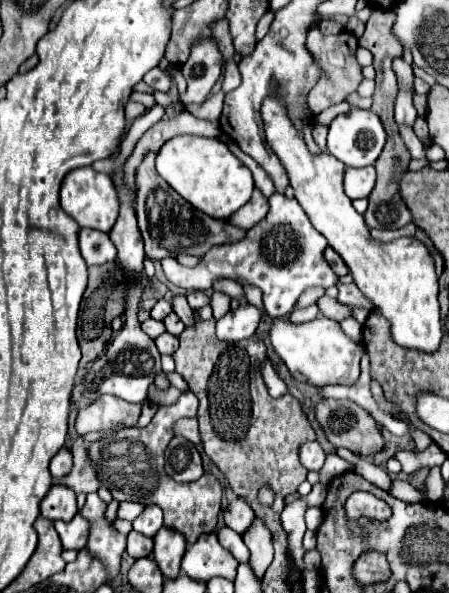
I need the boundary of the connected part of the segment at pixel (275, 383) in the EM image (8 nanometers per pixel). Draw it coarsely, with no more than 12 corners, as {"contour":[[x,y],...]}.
{"contour":[[270,360],[262,362],[260,374],[270,396],[286,394],[284,380],[278,378]]}

